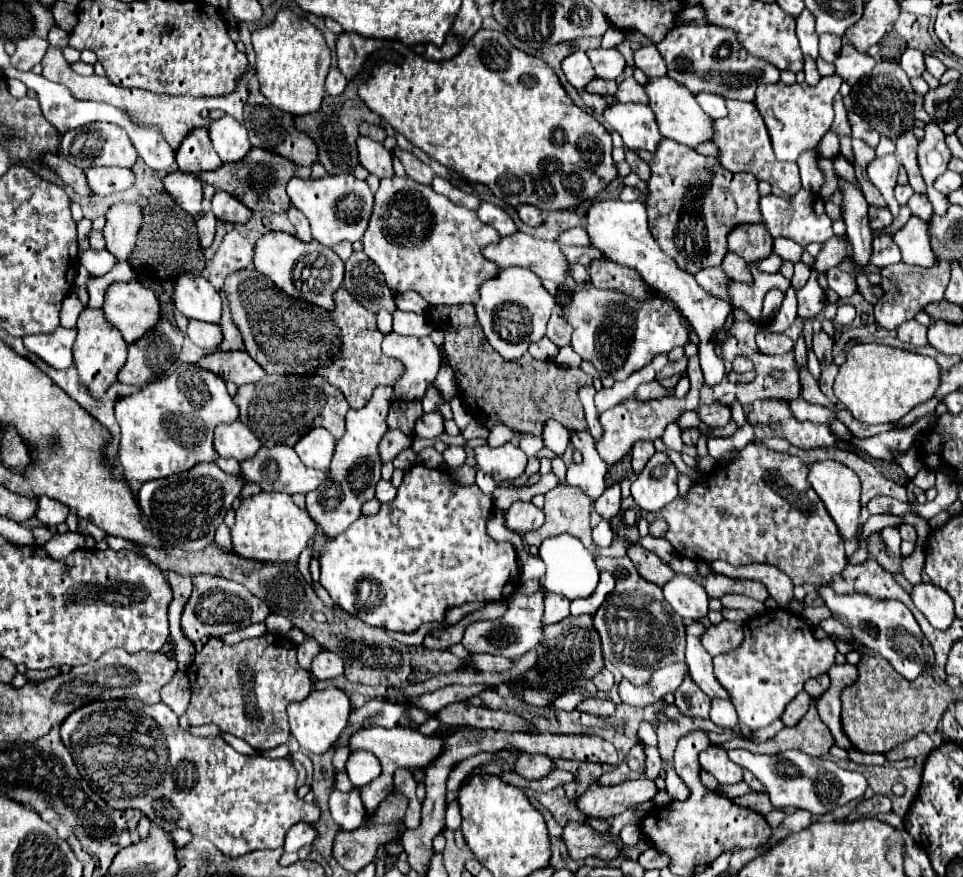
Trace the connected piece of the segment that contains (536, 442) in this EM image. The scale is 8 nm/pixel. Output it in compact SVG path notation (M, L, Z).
M520 436L518 446L526 456L536 456L544 448L544 440L542 436Z

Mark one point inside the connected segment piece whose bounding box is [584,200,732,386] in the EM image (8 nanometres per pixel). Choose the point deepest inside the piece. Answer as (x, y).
(618, 229)

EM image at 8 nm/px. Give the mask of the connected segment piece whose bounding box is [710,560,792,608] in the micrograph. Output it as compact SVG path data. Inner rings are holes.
M712 562L710 564L714 574L724 574L730 578L748 578L748 580L758 580L766 584L770 596L776 600L780 608L788 608L792 600L792 580L780 572L776 566L770 564L748 564L744 568L732 568L728 562Z

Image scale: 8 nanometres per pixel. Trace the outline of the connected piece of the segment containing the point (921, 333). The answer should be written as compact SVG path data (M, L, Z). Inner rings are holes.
M908 320L904 324L900 324L898 328L898 338L906 344L914 344L914 346L926 346L926 326L918 324L916 320Z

